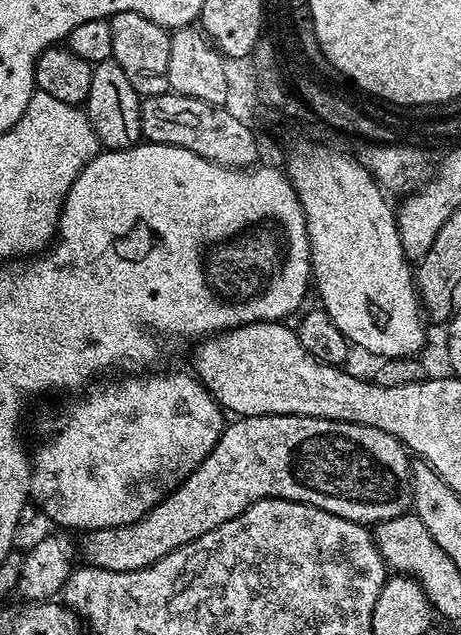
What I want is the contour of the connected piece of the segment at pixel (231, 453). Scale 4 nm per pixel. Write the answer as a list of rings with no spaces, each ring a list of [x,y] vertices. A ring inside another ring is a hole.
[[[269,414],[247,418],[238,416],[233,421],[231,426],[229,423],[223,429],[220,440],[216,440],[206,459],[192,473],[185,475],[179,481],[182,483],[171,494],[169,491],[158,503],[149,507],[140,520],[123,526],[89,531],[83,537],[86,539],[80,542],[81,561],[85,565],[112,572],[143,570],[145,566],[168,556],[176,548],[204,536],[204,532],[212,532],[212,528],[228,524],[228,520],[240,516],[240,512],[265,498],[303,502],[324,512],[332,512],[344,520],[363,524],[392,520],[411,509],[411,459],[408,451],[391,434],[380,432],[380,428],[295,414]]]

